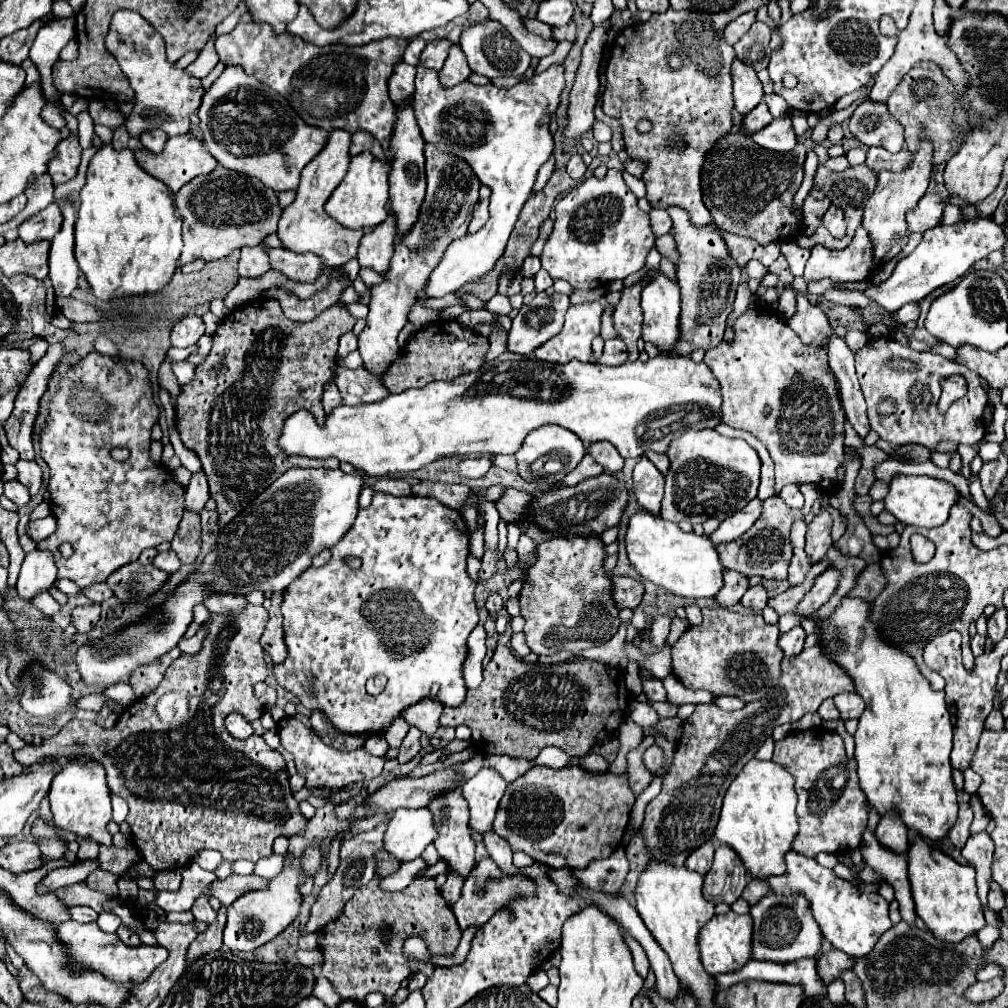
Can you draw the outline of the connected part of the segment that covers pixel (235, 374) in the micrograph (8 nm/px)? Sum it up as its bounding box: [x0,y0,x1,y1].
[176,299,356,527]

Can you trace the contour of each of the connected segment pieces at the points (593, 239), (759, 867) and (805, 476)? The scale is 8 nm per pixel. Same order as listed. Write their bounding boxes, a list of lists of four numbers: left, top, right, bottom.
[[540,169,656,289],[714,759,798,877],[704,305,844,495]]

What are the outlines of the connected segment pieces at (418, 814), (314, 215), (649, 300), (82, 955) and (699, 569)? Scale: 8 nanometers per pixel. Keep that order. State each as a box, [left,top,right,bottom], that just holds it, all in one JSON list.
[[384,809,436,861],[278,129,362,267],[640,273,680,351],[58,921,168,983],[624,511,722,597]]

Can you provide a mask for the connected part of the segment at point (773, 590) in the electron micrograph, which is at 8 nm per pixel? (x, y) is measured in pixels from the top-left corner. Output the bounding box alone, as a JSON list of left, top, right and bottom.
[762,579,790,597]

